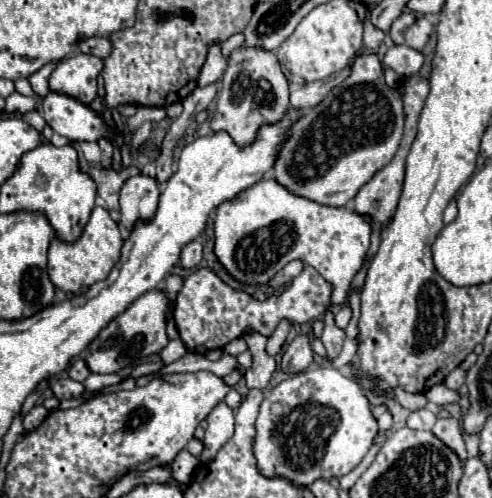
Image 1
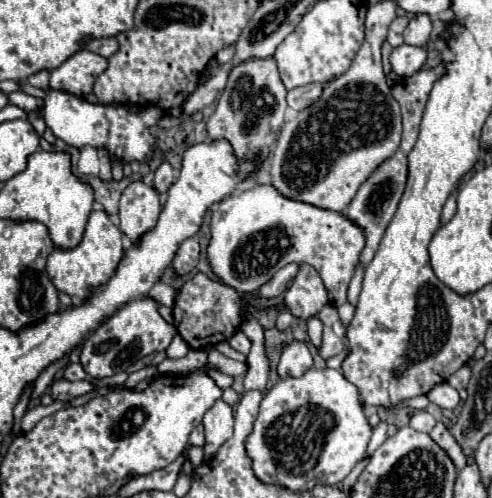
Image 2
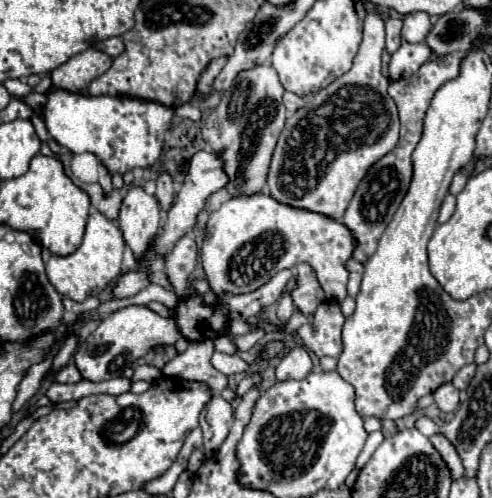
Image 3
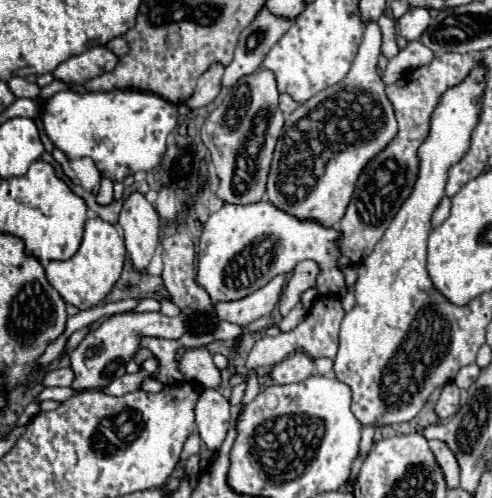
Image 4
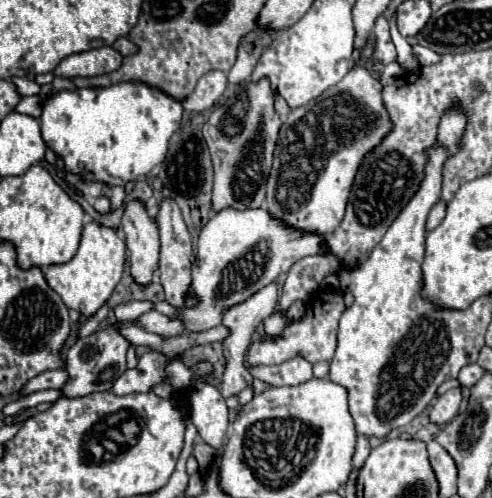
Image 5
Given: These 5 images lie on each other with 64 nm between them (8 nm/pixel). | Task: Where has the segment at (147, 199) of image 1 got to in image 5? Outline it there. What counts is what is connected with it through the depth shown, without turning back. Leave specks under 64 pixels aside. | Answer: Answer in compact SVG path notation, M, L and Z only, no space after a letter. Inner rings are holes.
M132 200L124 208L122 228L126 232L132 276L138 284L148 284L152 280L152 270L158 264L158 226L150 218L146 206L140 200Z

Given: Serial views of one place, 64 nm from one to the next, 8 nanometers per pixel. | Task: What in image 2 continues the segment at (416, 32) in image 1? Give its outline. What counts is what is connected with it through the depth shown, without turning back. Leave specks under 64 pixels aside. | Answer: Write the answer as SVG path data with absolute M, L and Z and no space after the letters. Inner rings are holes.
M426 14L412 16L408 28L404 30L404 42L410 46L424 46L430 38L430 32L432 32L432 22Z

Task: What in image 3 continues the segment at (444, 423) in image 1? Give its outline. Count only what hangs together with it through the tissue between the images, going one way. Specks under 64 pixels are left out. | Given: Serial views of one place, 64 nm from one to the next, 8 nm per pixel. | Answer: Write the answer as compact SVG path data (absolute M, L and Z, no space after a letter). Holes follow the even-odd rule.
M434 434L434 436L430 436L430 440L432 440L434 448L444 456L448 468L452 468L452 480L458 480L464 474L464 466L462 466L462 460L460 460L456 448L452 446L452 442L442 434Z

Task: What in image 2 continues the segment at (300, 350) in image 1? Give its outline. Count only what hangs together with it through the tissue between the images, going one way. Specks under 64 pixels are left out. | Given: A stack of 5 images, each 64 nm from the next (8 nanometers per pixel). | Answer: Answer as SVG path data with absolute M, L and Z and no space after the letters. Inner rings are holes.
M290 342L286 350L282 352L280 364L278 364L278 374L280 378L288 376L302 376L306 370L312 368L312 354L306 346L306 342Z

